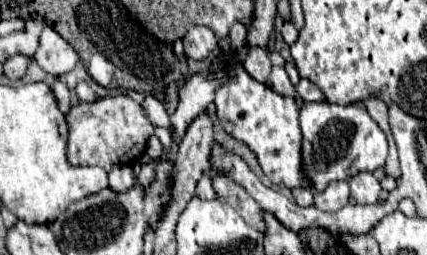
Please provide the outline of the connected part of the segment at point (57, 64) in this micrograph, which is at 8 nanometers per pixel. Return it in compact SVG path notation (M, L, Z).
M45 28L41 46L35 52L35 60L47 74L61 76L75 68L75 64L79 62L79 54L53 28Z

